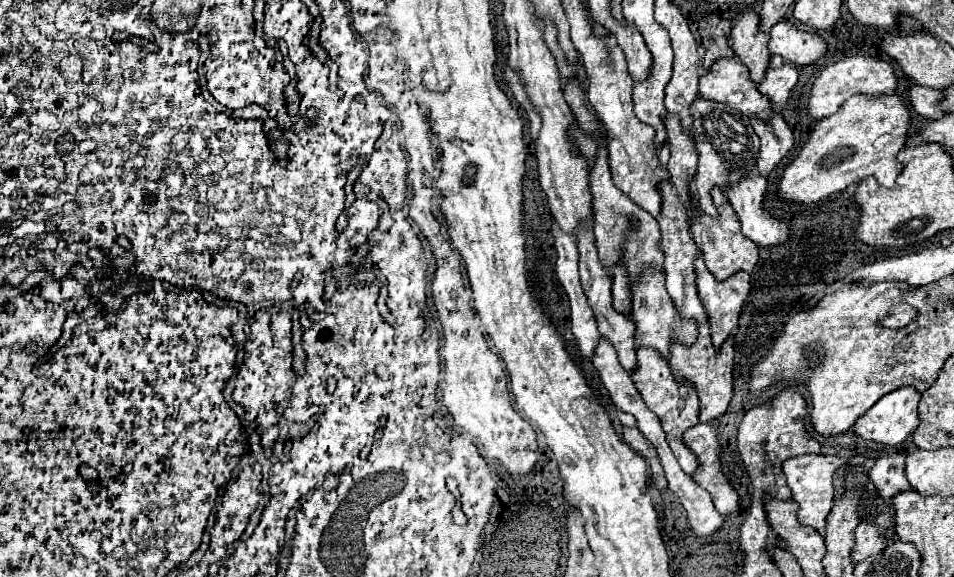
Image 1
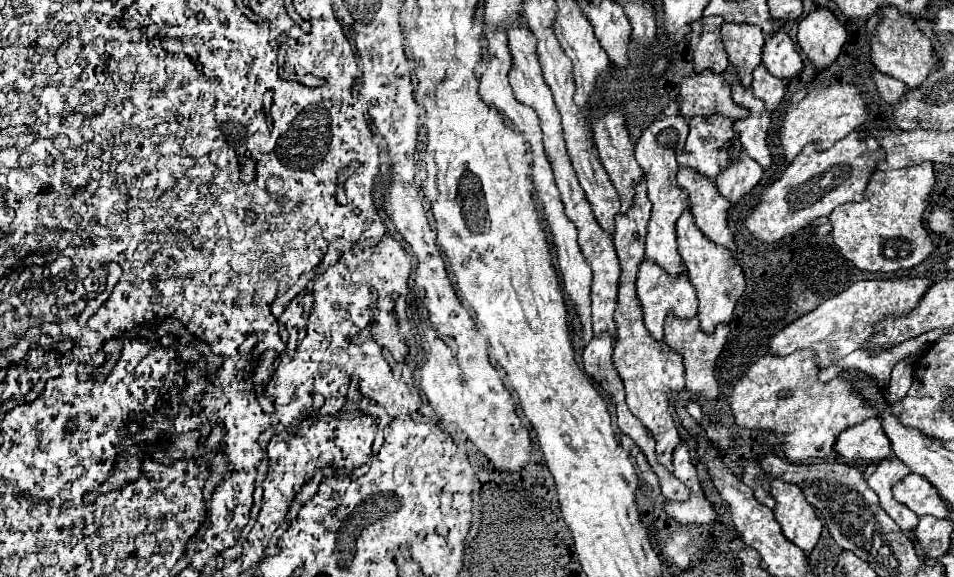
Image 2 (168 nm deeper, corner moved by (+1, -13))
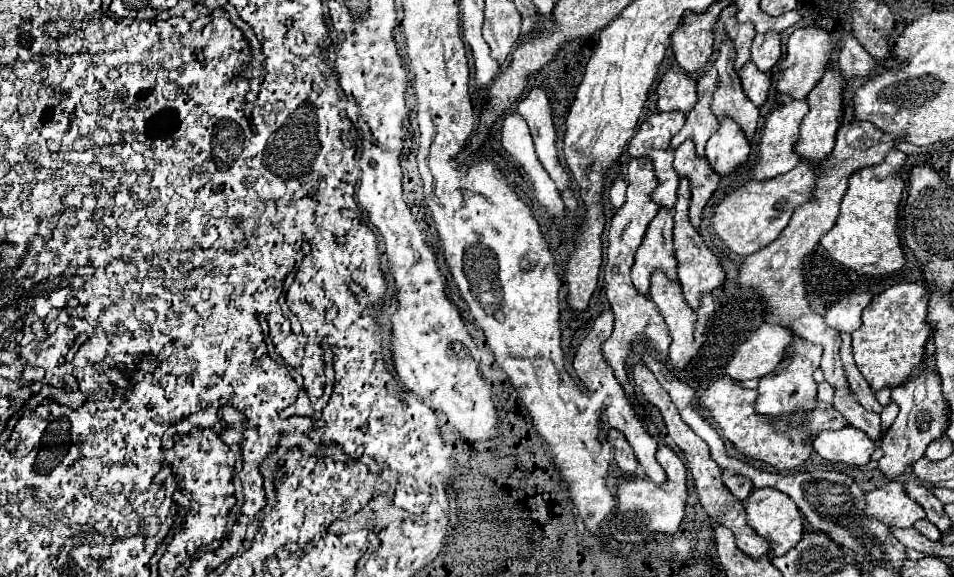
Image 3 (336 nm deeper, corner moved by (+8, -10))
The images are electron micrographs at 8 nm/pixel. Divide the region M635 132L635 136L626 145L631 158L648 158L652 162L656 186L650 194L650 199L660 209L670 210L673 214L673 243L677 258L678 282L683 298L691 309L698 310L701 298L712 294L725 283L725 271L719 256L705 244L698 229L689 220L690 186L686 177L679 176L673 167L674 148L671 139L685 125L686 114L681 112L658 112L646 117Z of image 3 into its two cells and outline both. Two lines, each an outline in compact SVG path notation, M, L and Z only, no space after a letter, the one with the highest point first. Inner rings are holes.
M658 112L646 117L635 132L635 136L626 145L627 153L631 158L648 158L652 162L656 186L650 194L650 199L660 209L672 211L678 196L680 176L673 167L674 148L671 139L685 125L686 114L681 112Z
M680 176L677 201L672 209L673 214L673 243L675 257L677 258L678 282L682 290L683 298L691 309L698 310L701 298L706 294L712 294L725 283L725 271L719 256L705 244L698 229L693 227L689 220L690 186L686 177Z

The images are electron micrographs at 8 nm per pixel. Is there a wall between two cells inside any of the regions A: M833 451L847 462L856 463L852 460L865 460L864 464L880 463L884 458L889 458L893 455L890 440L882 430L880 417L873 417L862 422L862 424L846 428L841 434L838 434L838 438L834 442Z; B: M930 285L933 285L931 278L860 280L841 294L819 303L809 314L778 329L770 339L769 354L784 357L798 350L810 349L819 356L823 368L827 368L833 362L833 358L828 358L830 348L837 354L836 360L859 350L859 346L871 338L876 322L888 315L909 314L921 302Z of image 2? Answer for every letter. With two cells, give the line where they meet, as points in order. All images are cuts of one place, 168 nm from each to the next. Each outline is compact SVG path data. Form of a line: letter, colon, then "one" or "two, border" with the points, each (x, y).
A: one
B: one

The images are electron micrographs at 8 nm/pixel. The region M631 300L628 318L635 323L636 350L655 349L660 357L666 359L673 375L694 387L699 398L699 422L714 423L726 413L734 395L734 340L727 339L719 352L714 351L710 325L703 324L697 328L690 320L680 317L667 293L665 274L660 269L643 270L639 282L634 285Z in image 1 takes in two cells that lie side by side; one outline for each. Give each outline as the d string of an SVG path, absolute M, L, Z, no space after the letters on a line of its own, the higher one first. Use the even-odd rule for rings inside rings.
M648 268L643 270L639 282L635 283L631 293L631 312L628 318L635 323L634 344L639 348L655 349L660 357L671 360L671 344L681 343L689 347L698 337L698 328L690 320L684 320L675 310L673 300L667 293L665 274L660 269Z
M709 324L700 325L697 340L686 347L681 343L673 343L670 347L671 360L669 368L675 377L684 382L689 382L695 389L699 398L699 422L714 423L724 415L729 407L729 402L734 395L734 340L727 339L719 352L714 351Z

